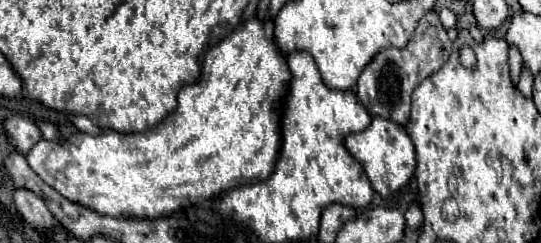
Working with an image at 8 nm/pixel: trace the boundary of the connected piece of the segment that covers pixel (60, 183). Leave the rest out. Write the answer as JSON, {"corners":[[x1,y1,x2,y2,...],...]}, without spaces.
{"corners":[[256,18,248,20,206,52,198,82,186,84,180,90,178,108,158,126,134,134,104,130,96,136,78,132,56,142,40,140,40,144,28,152,28,164,64,198,106,216,134,218,160,218,184,206,212,200,242,184,266,180,274,172,280,148,278,102,288,86,286,58,274,46,272,38,274,22,264,24,264,32,260,32,260,28,256,28]]}

